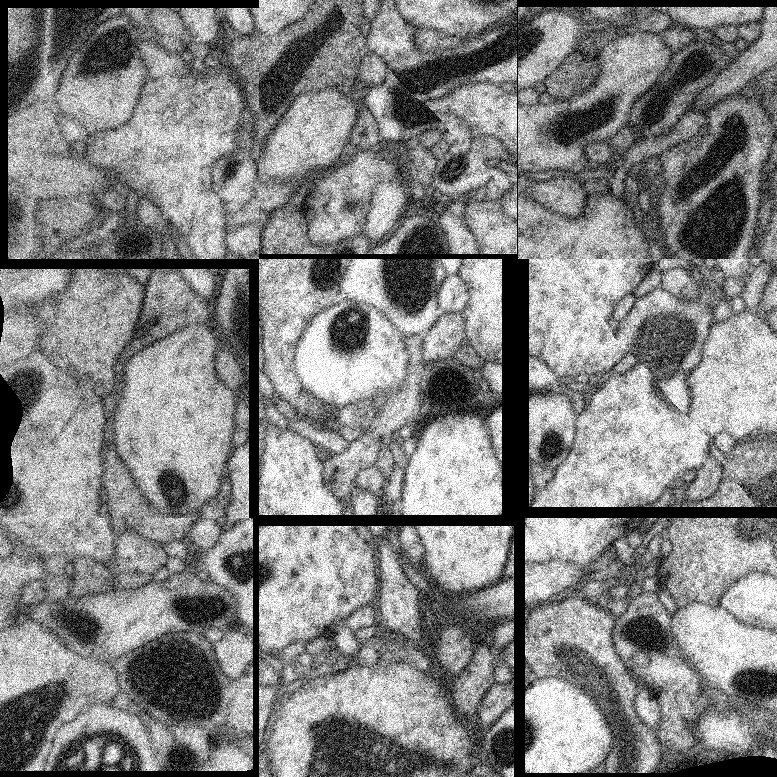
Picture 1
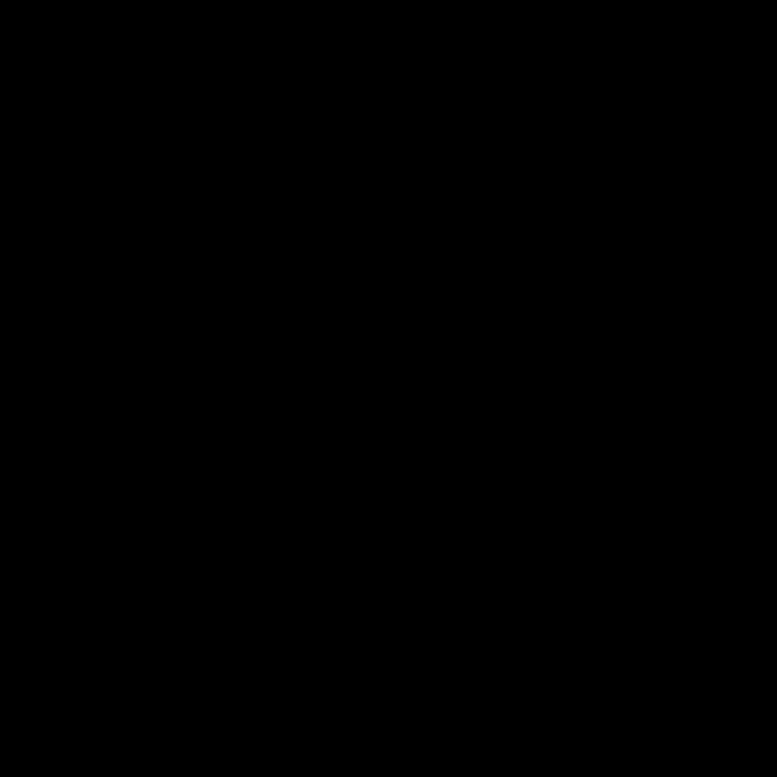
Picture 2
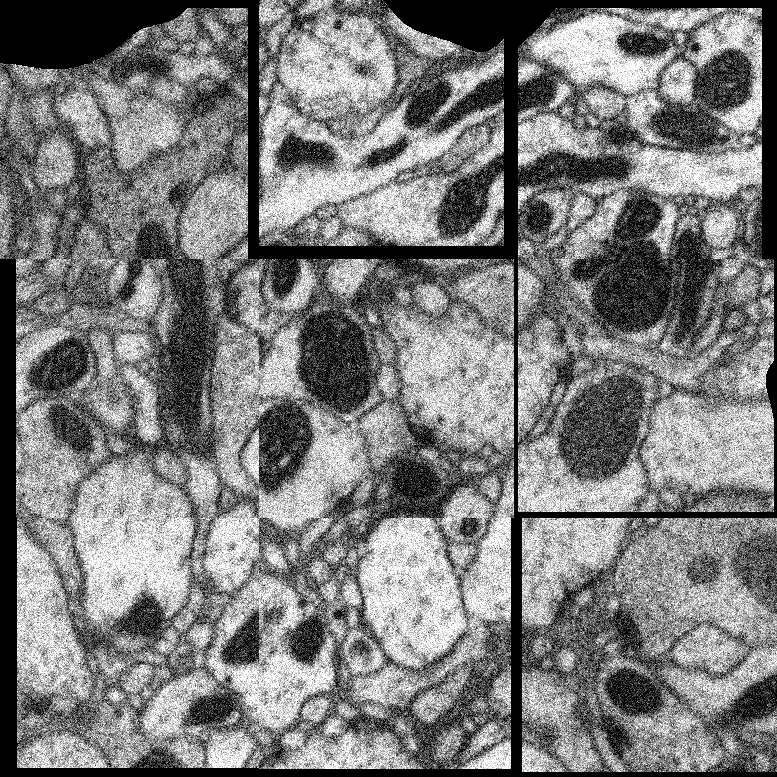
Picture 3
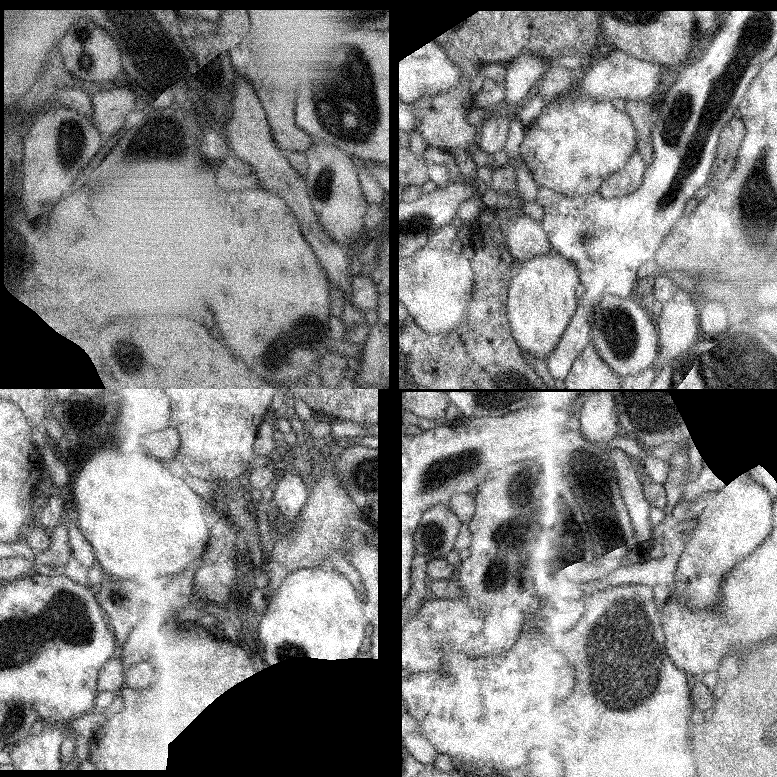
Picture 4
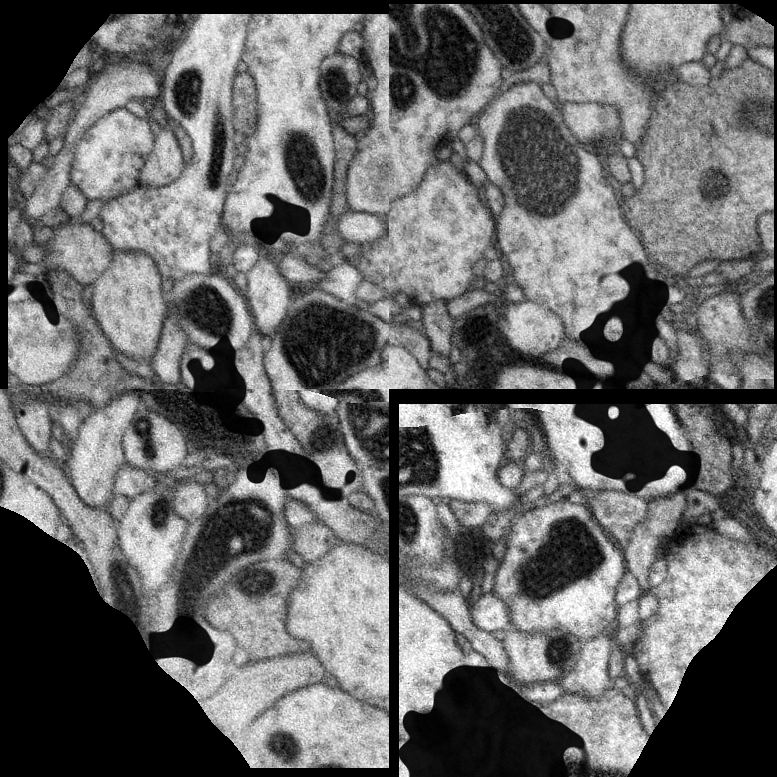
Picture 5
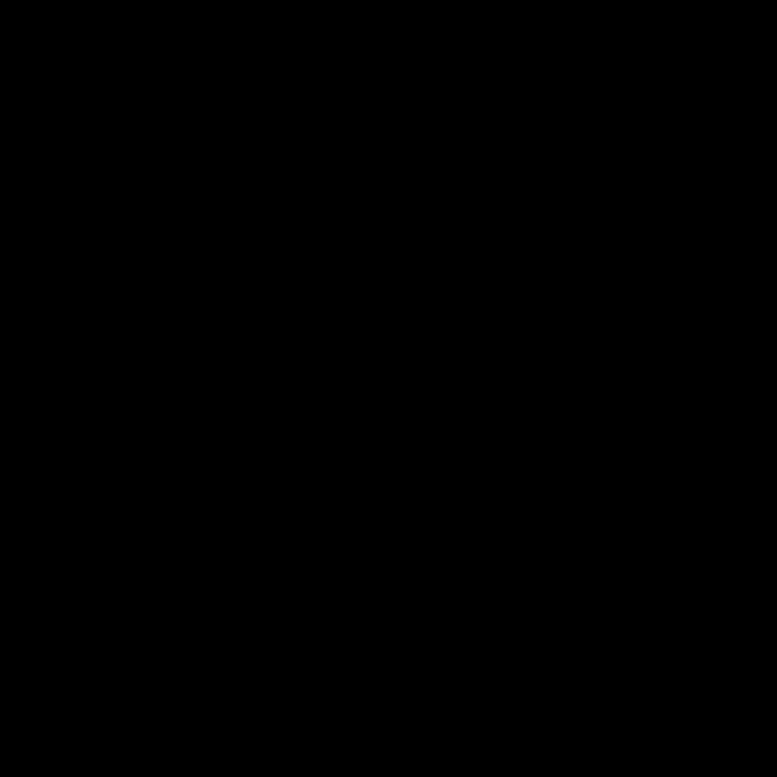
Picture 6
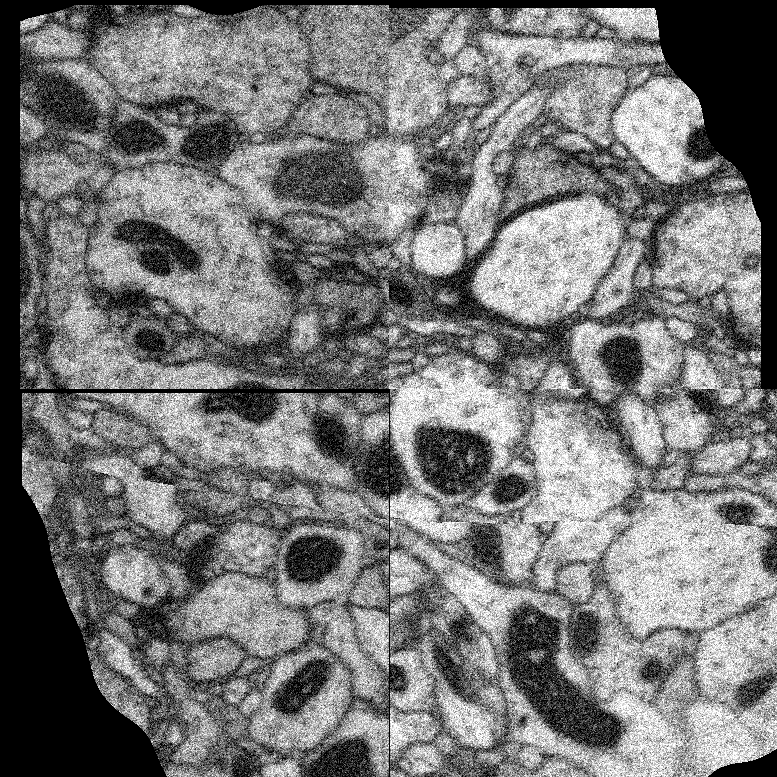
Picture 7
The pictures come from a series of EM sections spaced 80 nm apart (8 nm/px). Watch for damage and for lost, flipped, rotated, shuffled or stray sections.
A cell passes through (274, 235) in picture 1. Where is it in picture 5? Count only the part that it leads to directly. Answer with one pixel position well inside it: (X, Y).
(322, 439)

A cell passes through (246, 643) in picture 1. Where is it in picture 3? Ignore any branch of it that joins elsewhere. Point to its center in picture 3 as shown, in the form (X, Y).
(229, 750)

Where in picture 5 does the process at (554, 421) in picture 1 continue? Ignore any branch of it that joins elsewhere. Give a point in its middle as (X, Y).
(533, 328)

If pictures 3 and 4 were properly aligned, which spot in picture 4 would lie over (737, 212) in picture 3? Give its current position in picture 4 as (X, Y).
(605, 405)

